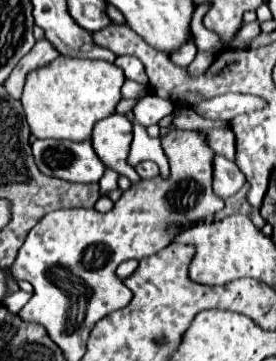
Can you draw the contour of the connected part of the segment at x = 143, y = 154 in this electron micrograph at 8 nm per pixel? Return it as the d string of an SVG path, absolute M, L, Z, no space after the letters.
M129 111L127 115L129 115L129 119L133 124L133 143L131 143L131 151L129 151L127 162L131 167L135 167L139 161L151 159L151 161L155 161L159 165L161 176L167 179L167 157L165 157L165 153L161 149L161 141L151 139L147 135L147 131L139 123L135 123L132 111Z

